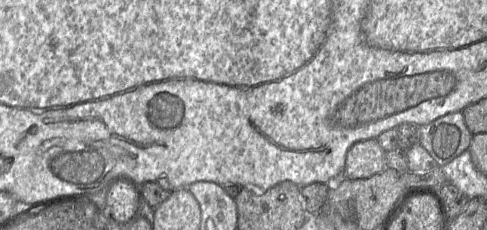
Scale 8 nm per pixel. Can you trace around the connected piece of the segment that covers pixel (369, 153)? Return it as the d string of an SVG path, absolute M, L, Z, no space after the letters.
M377 139L356 142L347 152L343 177L362 179L384 171L387 168L385 155Z

